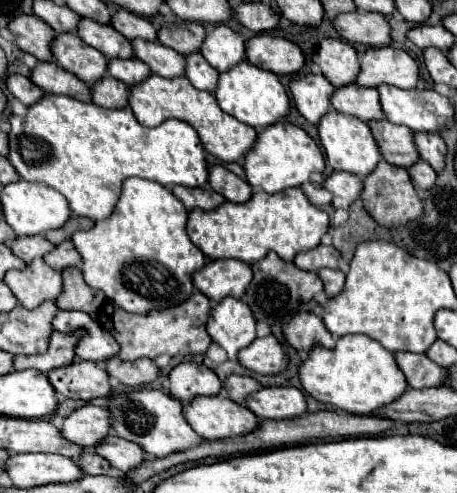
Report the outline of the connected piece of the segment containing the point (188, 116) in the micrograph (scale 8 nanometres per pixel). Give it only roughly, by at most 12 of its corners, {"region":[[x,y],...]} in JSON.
{"region":[[149,75],[129,107],[145,127],[193,125],[205,149],[243,161],[257,131],[187,77]]}

